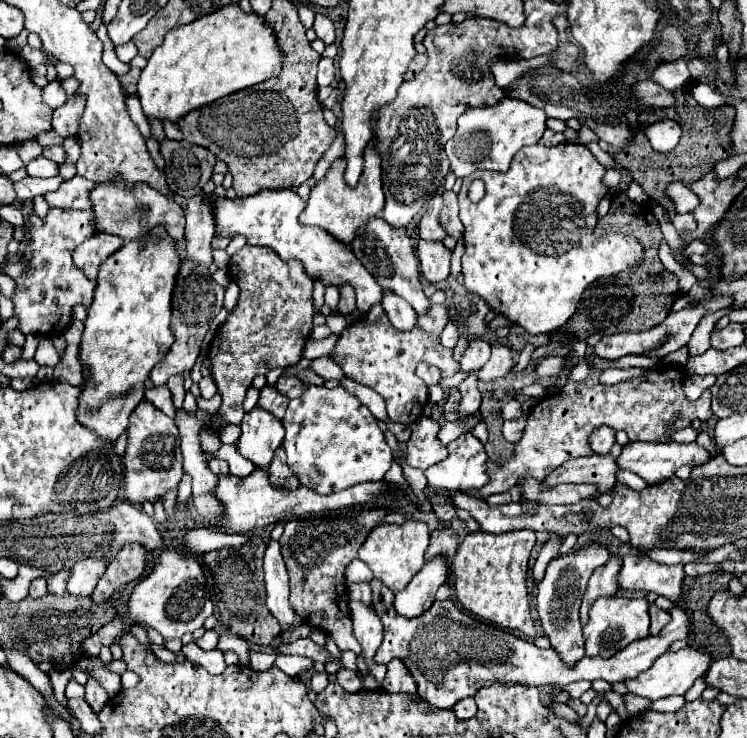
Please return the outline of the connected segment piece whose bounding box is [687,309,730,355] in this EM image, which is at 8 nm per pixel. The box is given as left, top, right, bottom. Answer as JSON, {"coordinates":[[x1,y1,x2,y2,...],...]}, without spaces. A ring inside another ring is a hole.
{"coordinates":[[723,309,703,317,699,322,698,326,696,327,696,329,694,330,691,339,687,344,689,354,702,354,708,348,710,348,710,337,714,329,715,323,724,315,727,316,729,314,729,310]]}

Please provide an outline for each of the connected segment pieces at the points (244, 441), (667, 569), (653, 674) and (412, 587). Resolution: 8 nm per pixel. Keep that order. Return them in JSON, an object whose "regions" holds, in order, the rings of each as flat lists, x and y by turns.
{"regions":[[[256,406,244,414,240,428,242,434,236,444,238,452,244,458,252,460,256,468,268,470,274,452,280,448,284,438,284,428,280,420,276,420,274,416]],[[626,556,618,572,618,586,622,590,646,590,670,598,674,604,680,600,684,570,682,566,664,566,650,558]],[[682,648,678,652,666,652,662,654,660,658,654,660,654,664,640,672,634,680,626,680,626,688,630,694,636,694,636,696,642,696,642,698,648,698,648,700,658,700,658,698,666,698,666,696,674,696,674,694,684,694,696,678,702,678,704,672,708,670,712,658,706,656,704,652,700,650,694,650,694,648]],[[440,556,424,564,424,568,410,580,410,584,394,594,394,610,404,618,414,618,424,614,432,602,436,590,446,582,448,566]]]}

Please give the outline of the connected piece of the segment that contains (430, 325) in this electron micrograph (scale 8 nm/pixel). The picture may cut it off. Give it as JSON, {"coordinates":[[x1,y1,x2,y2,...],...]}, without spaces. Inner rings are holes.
{"coordinates":[[432,304,428,316,418,316,418,326,430,336,440,336,448,320,448,304]]}

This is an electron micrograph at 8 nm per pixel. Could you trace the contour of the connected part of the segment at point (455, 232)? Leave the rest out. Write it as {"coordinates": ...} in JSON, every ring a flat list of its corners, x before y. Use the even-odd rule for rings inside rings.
{"coordinates":[[444,192,444,206,442,206,442,212,440,212,440,222,442,226,446,228,446,232,454,238,462,238,462,222,460,222,460,216,458,216,458,200,456,200,456,194,454,192]]}

